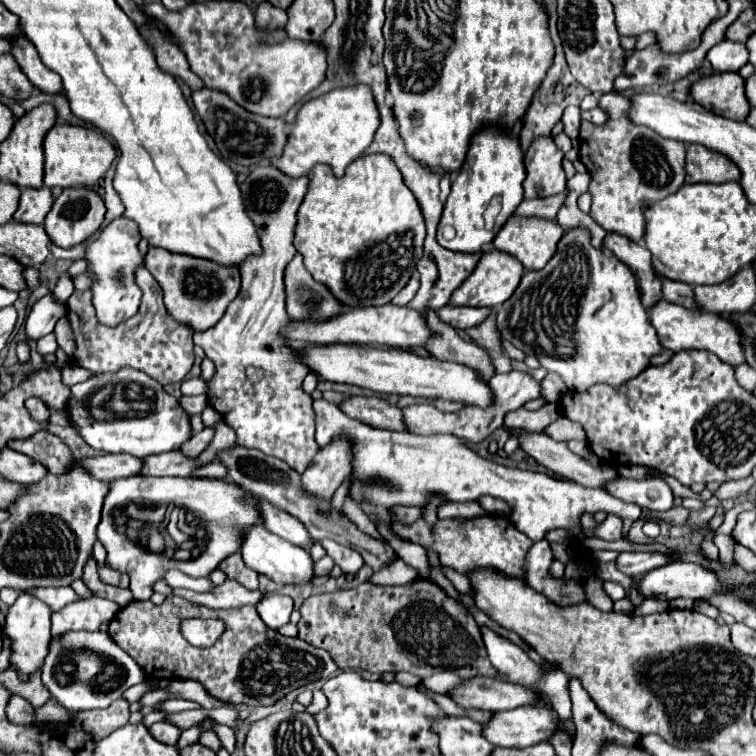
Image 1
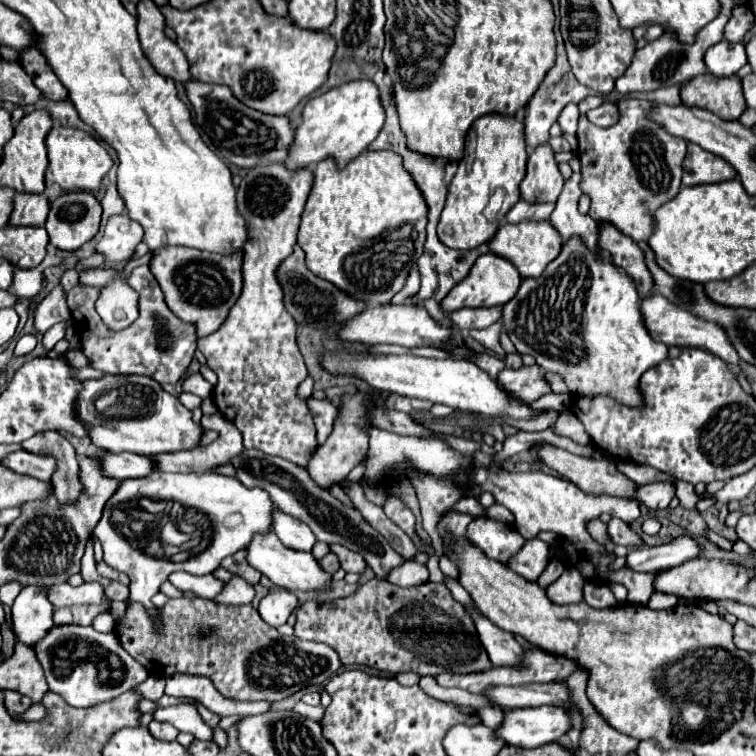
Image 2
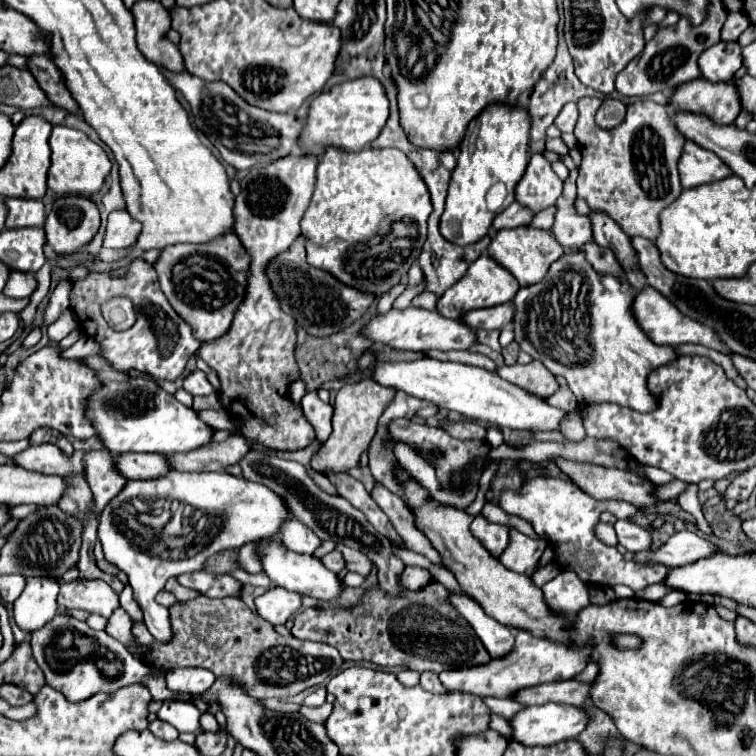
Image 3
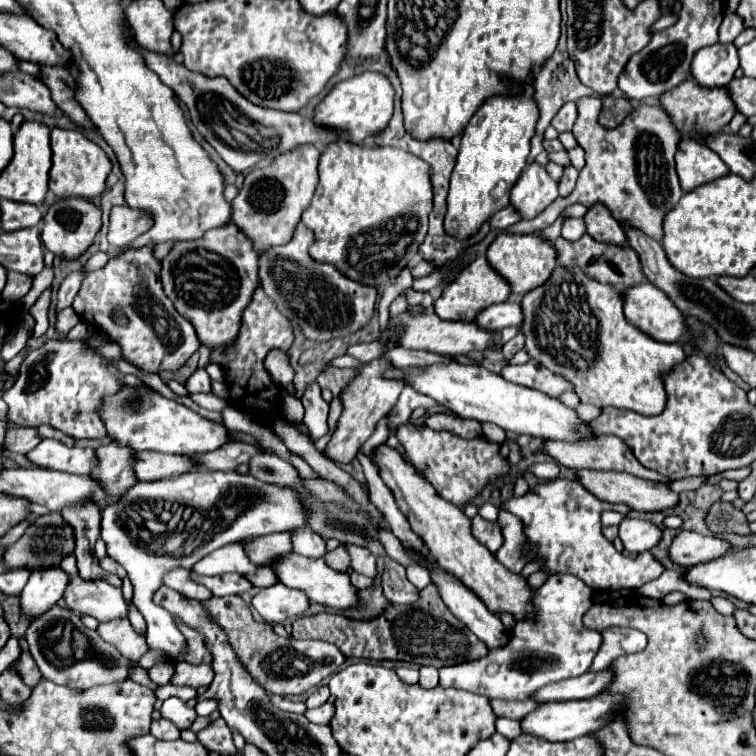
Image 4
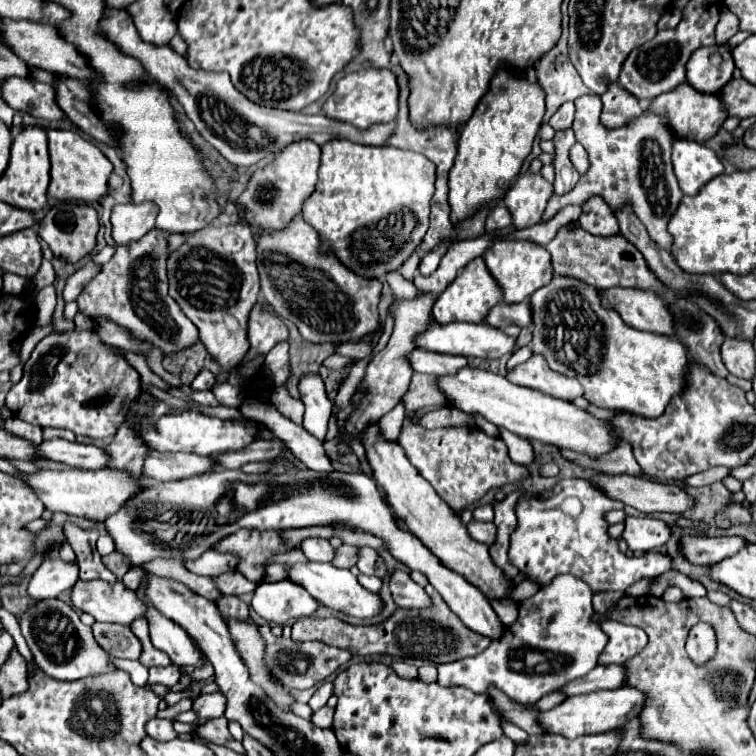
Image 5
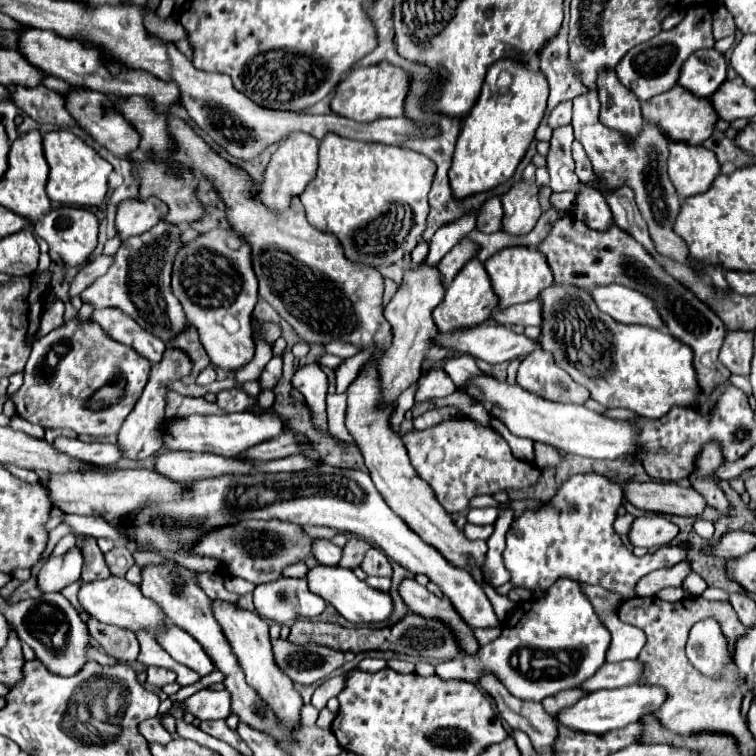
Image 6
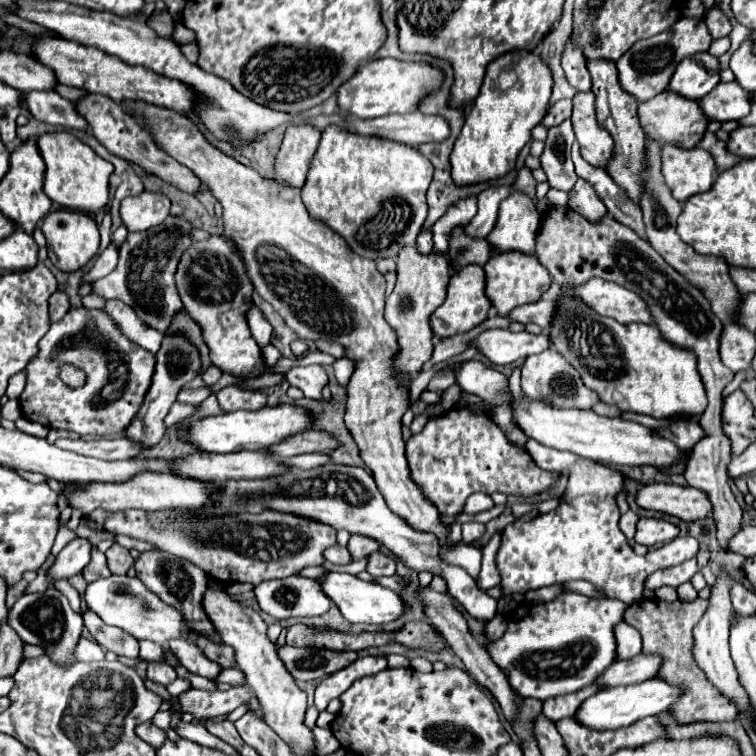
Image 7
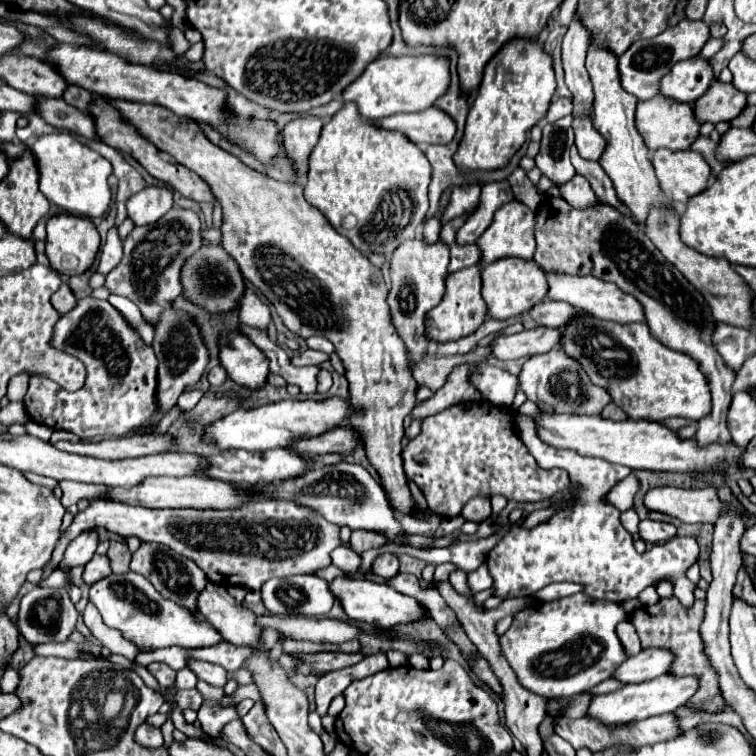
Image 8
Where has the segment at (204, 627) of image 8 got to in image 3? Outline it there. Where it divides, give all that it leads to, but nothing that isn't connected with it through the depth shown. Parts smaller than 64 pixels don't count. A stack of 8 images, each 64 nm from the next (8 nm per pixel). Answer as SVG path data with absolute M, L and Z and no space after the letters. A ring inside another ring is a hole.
M74 580L62 582L56 598L58 606L64 608L84 608L92 614L110 616L118 606L118 594L104 580Z

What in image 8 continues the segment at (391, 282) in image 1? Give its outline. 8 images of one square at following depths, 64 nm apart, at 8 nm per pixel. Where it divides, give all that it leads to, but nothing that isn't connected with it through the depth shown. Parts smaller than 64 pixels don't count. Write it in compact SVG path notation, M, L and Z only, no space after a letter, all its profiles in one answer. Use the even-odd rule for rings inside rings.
M344 104L322 128L320 140L310 156L310 168L304 186L304 198L308 204L318 208L332 228L346 236L356 250L364 256L384 254L390 256L404 240L416 236L418 226L424 222L428 212L428 184L432 166L428 158L416 144L408 144L404 136L394 136L394 132L384 132L382 128L372 128L368 120L356 112L356 104Z

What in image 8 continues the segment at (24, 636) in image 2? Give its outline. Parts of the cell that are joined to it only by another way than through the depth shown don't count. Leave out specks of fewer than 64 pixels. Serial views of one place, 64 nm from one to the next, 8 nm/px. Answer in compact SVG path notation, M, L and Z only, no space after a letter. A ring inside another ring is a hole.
M86 530L82 532L78 538L74 538L62 556L62 562L58 564L58 568L62 570L72 570L76 566L86 566L90 562L90 558L94 556L98 546L98 534L94 530Z

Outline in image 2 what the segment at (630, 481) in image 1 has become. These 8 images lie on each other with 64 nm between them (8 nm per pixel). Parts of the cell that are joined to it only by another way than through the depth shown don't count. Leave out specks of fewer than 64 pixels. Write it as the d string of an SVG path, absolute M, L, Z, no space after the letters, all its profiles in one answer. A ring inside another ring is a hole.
M650 482L650 484L636 486L636 492L632 498L650 510L664 510L674 498L674 490L676 488L668 482Z

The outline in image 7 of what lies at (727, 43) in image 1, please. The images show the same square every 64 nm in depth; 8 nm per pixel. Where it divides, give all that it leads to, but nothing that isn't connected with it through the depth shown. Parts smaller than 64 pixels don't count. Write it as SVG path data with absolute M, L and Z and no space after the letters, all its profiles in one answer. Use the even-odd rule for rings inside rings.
M698 52L696 56L690 56L678 64L670 80L670 90L678 92L684 98L700 100L718 82L720 82L718 58L708 52Z

